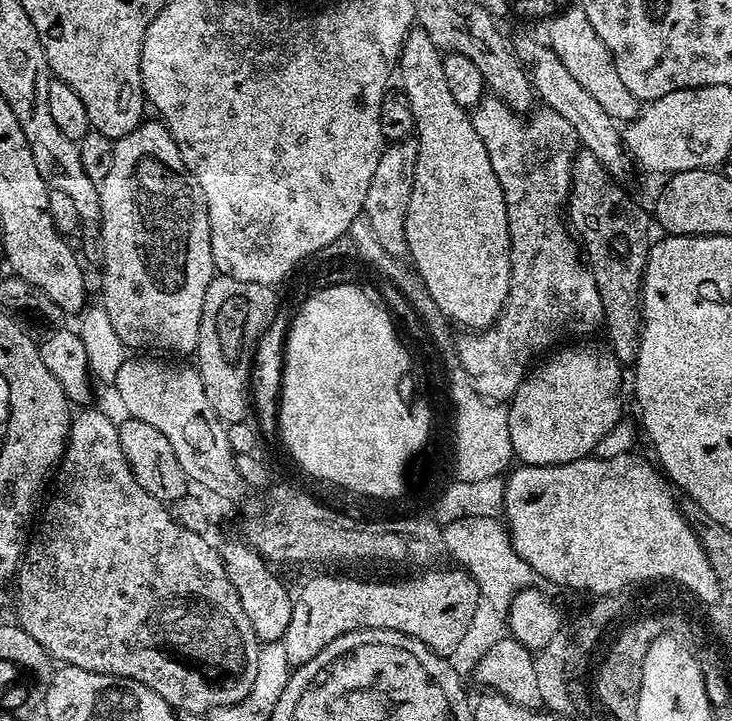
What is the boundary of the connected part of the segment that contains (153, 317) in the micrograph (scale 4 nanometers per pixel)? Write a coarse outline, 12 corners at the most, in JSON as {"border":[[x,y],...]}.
{"border":[[159,118],[98,180],[102,307],[195,353],[217,275],[202,186]]}

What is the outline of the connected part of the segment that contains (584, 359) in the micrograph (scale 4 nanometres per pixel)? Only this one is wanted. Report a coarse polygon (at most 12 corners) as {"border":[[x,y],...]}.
{"border":[[560,346],[507,405],[521,465],[593,455],[622,418],[611,351]]}

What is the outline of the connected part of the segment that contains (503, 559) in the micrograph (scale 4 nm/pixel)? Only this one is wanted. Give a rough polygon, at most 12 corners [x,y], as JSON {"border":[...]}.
{"border":[[498,518],[443,525],[478,594],[511,604],[537,583]]}

